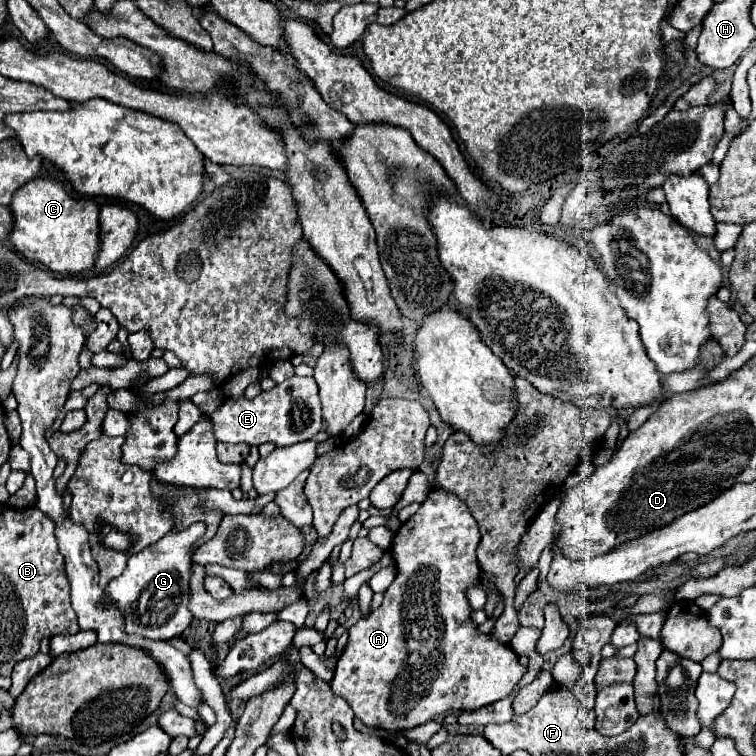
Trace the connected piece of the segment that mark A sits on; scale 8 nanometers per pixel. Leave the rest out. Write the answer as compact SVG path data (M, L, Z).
M428 493L426 501L420 505L420 509L406 523L402 523L402 527L394 533L390 553L392 553L394 565L396 565L396 579L386 589L382 605L378 609L374 609L368 617L360 619L356 625L350 627L346 649L340 655L338 663L336 663L336 673L334 673L334 679L332 679L334 695L342 697L366 727L378 727L378 729L386 729L386 731L404 731L404 729L408 731L408 729L414 729L416 725L422 725L422 723L426 723L426 721L430 721L430 719L434 719L434 717L438 717L446 711L456 711L456 709L474 711L474 709L480 709L484 705L490 705L494 701L500 701L500 699L508 697L512 693L512 689L516 687L516 683L520 681L520 677L526 673L526 667L520 665L520 661L518 661L516 653L512 651L512 647L506 645L506 643L500 643L490 633L480 633L478 625L470 617L472 607L468 603L466 593L468 593L468 587L478 585L480 577L482 577L482 567L480 567L478 557L476 557L478 543L480 543L478 525L474 521L474 517L470 515L468 507L454 493Z

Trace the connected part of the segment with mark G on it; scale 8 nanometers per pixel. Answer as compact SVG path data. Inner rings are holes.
M200 523L182 531L174 529L160 541L136 553L134 557L140 557L136 563L134 557L130 557L124 573L110 581L104 591L104 601L114 601L122 609L128 633L164 641L170 637L180 637L182 631L190 625L192 613L188 613L188 585L192 573L192 555L196 551L196 543L202 537L204 525Z

